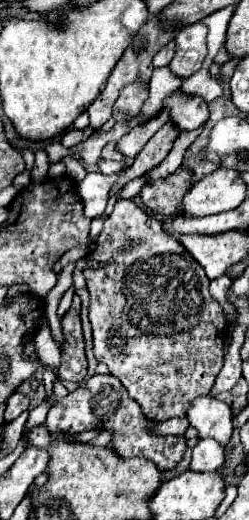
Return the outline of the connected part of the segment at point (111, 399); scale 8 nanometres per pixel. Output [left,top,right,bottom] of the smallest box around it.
[46,374,186,470]

